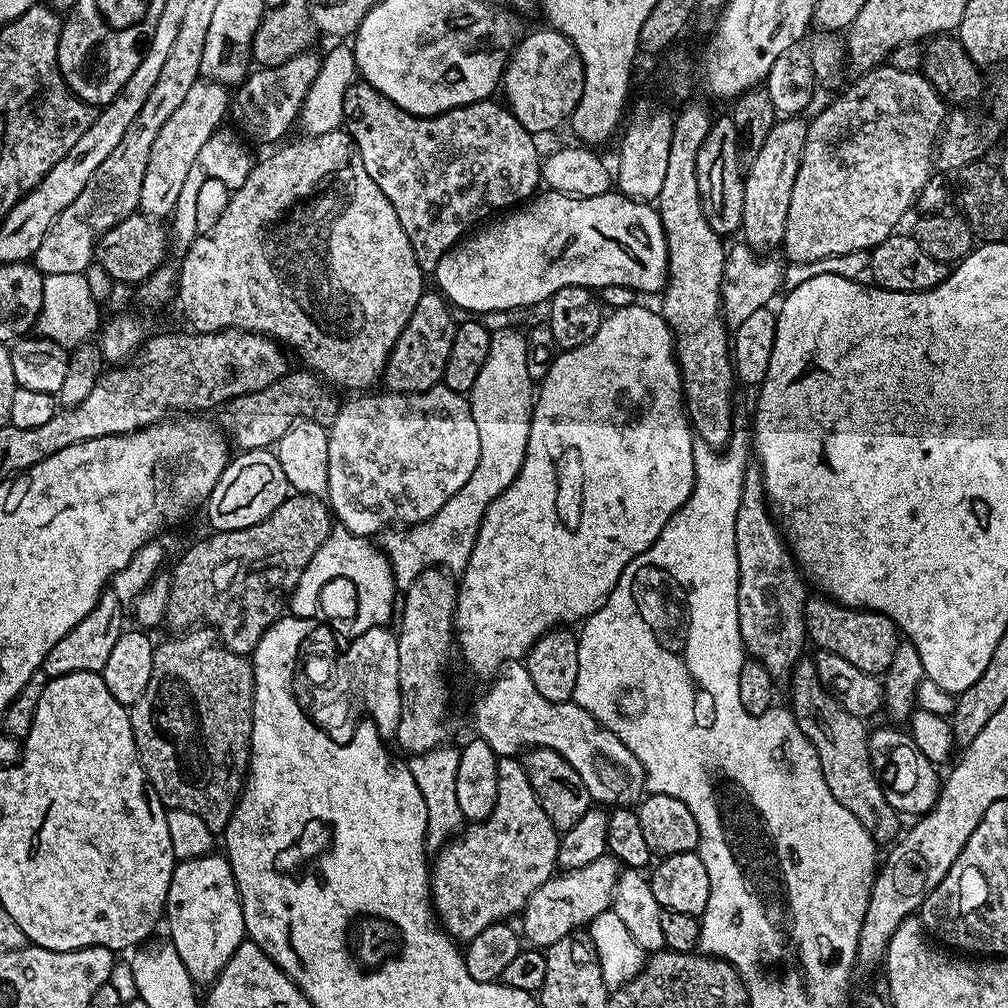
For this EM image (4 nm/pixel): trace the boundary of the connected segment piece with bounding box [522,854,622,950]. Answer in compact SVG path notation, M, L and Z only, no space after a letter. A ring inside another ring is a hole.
M605 854L590 866L582 866L565 871L563 874L553 874L528 900L522 913L524 928L522 936L529 945L541 950L547 950L554 942L569 935L571 928L591 925L598 914L609 911L614 894L614 886L620 877L622 868L615 856Z

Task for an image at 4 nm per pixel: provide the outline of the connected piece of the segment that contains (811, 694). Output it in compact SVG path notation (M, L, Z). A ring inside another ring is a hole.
M801 658L790 673L792 680L792 704L790 711L796 725L806 734L806 738L814 746L818 754L818 762L822 766L822 778L826 778L826 786L830 786L830 794L862 822L862 826L877 842L892 842L901 835L901 813L886 802L886 794L882 794L882 786L872 769L868 753L869 729L865 721L854 718L839 704L831 692L827 692L816 676L816 665L811 659Z

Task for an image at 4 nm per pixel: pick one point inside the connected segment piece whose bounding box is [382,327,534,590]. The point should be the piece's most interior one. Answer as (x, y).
(502, 400)

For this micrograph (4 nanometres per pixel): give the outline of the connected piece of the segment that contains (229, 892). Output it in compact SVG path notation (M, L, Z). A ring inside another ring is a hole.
M209 854L179 861L172 872L168 891L166 925L168 924L169 933L167 932L167 935L170 937L172 945L178 950L182 962L186 962L186 970L190 974L190 978L200 986L208 986L215 981L220 971L226 966L226 962L230 962L234 950L238 950L238 946L246 938L240 891L236 888L232 867L227 855L216 855Z

